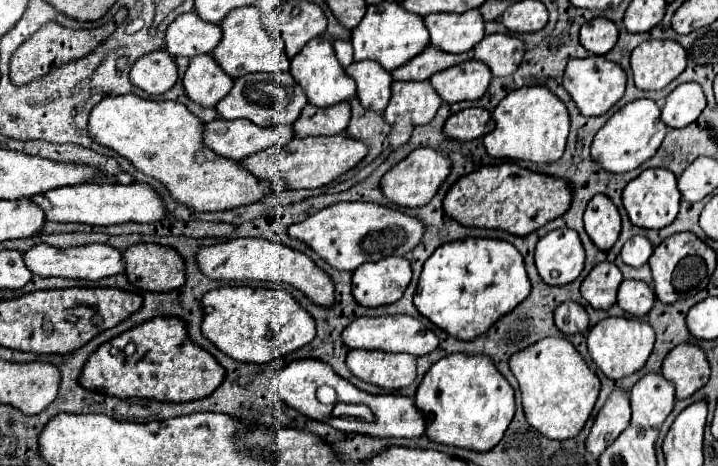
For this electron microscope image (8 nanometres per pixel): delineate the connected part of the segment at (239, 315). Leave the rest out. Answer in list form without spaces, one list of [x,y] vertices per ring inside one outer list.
[[[218,288],[202,298],[202,312],[202,334],[238,362],[264,364],[276,360],[306,346],[316,334],[314,318],[284,290]]]

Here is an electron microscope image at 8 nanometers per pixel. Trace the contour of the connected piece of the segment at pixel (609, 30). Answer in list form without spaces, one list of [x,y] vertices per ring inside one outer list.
[[[594,18],[580,30],[580,42],[590,54],[604,56],[614,48],[618,40],[618,28],[606,18]]]

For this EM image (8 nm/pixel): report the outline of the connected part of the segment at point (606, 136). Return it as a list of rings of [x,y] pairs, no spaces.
[[[634,100],[614,112],[592,140],[592,158],[606,172],[624,174],[652,158],[666,136],[666,124],[660,120],[660,108],[652,100]]]

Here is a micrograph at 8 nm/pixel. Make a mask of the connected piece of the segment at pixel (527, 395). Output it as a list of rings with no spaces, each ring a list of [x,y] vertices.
[[[542,338],[534,346],[510,356],[510,370],[522,392],[522,408],[526,422],[552,440],[576,436],[586,424],[598,392],[600,380],[566,338]]]

